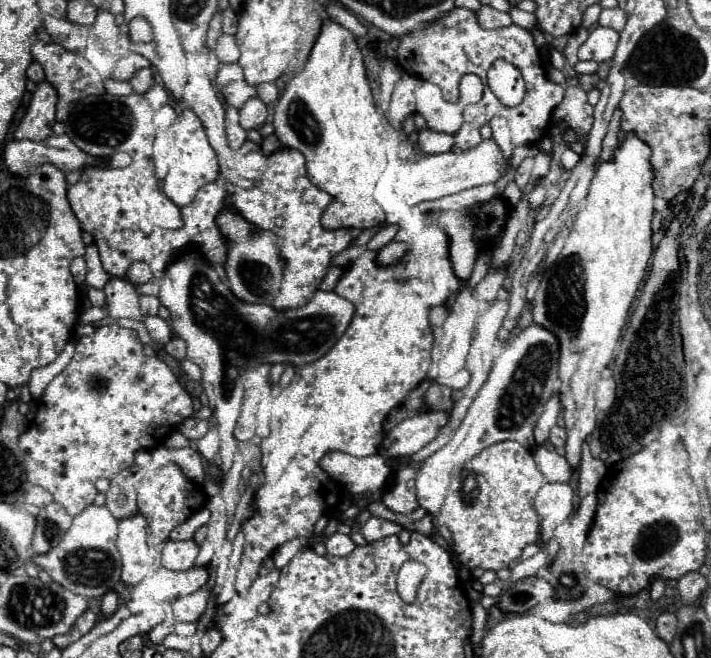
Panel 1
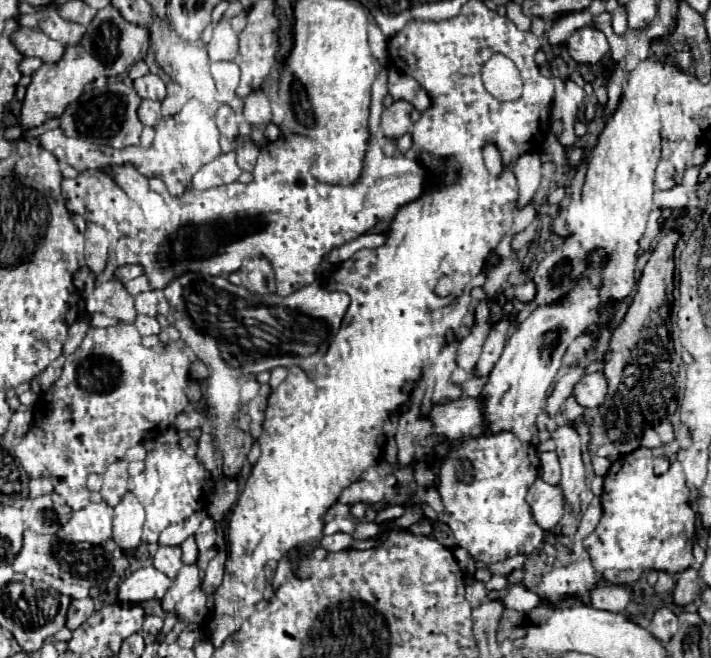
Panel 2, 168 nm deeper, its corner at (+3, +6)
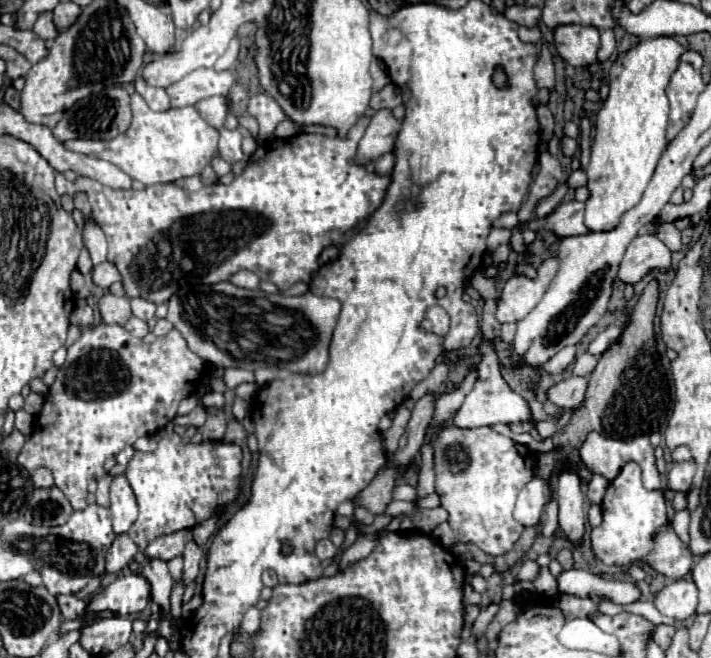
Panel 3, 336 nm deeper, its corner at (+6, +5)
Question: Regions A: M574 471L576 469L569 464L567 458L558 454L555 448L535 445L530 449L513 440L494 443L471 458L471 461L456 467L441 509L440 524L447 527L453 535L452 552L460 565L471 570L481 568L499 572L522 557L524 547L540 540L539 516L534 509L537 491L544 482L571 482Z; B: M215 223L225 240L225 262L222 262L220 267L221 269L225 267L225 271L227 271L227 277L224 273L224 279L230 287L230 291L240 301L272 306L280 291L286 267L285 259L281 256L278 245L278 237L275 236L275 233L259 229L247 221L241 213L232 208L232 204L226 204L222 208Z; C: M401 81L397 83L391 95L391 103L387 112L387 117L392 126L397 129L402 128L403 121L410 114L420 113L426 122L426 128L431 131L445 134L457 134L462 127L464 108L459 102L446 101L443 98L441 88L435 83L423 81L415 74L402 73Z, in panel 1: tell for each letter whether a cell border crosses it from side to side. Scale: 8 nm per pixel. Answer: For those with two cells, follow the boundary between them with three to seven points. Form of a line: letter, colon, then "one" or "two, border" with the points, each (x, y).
A: two, border (531, 449), (531, 456), (546, 481)
B: one
C: two, border (423, 81), (413, 92), (416, 111)

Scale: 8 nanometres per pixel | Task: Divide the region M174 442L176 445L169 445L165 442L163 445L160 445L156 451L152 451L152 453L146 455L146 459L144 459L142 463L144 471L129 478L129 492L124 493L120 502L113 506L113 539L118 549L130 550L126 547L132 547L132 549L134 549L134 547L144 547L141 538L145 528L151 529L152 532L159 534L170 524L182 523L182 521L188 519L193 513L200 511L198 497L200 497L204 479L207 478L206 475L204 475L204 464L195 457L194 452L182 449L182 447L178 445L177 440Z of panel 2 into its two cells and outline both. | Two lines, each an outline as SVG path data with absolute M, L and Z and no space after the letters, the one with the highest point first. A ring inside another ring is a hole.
M177 440L174 441L176 445L169 445L165 442L160 445L156 451L148 453L146 459L144 459L143 469L144 471L131 476L128 482L129 492L133 493L136 499L140 501L145 512L145 526L144 529L151 529L156 534L161 533L163 529L166 529L170 524L182 523L193 515L193 513L199 512L198 497L200 497L200 491L202 491L202 485L204 485L204 464L195 457L194 452L184 450L178 445Z
M124 493L114 509L113 539L118 549L130 550L126 547L144 547L141 542L145 526L144 507L133 493Z

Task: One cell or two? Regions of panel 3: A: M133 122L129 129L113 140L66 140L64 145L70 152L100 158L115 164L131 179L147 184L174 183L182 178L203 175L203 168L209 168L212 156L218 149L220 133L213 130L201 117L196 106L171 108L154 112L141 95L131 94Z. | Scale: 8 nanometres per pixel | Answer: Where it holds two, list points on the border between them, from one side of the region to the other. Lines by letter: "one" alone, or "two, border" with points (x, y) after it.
A: one

